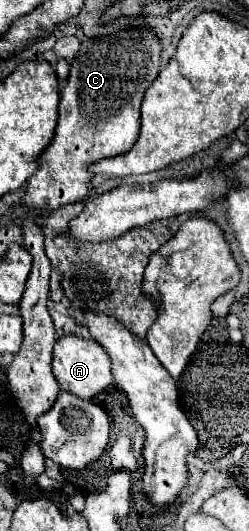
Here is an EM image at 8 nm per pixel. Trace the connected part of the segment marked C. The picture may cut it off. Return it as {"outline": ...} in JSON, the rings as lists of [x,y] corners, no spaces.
{"outline":[[[120,18],[112,26],[102,28],[98,36],[86,38],[70,66],[70,76],[62,88],[62,100],[58,106],[58,126],[52,142],[38,158],[38,170],[28,180],[26,196],[22,204],[34,212],[48,212],[64,204],[84,202],[92,194],[92,170],[90,166],[100,162],[102,158],[124,154],[134,146],[134,140],[140,132],[140,104],[160,72],[160,44],[158,38],[144,28],[146,18]]]}

